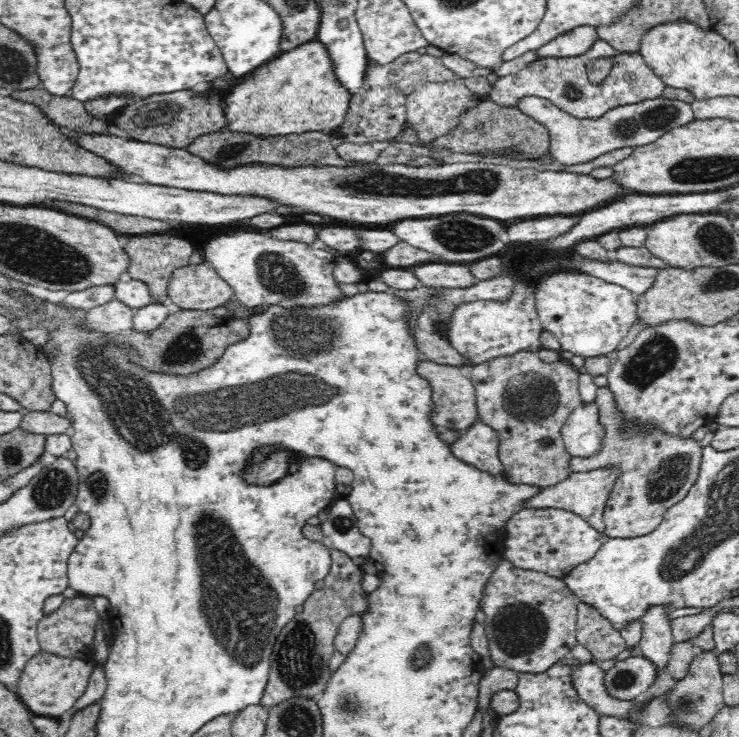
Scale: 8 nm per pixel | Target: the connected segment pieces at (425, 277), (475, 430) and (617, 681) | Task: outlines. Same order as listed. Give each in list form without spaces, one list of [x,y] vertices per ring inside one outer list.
[[[424,264],[411,271],[424,286],[436,289],[462,289],[478,282],[468,264]]]
[[[478,422],[464,432],[458,441],[450,444],[450,449],[458,459],[464,462],[488,471],[490,474],[500,474],[503,472],[502,461],[498,455],[500,440],[496,430],[488,424]]]
[[[633,655],[616,661],[614,666],[604,673],[603,683],[612,698],[634,700],[652,686],[656,677],[655,666],[647,658]]]

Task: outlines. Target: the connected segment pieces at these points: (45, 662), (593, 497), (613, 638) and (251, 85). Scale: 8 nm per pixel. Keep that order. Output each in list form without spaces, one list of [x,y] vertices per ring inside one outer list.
[[[41,648],[26,661],[18,677],[15,693],[32,715],[57,719],[64,712],[68,712],[84,694],[95,666],[96,663],[92,658],[62,657]]]
[[[602,468],[602,470],[592,470],[582,473],[570,473],[566,480],[543,489],[536,498],[532,498],[530,502],[526,502],[527,508],[560,508],[581,516],[592,528],[595,528],[600,536],[601,542],[610,540],[610,535],[606,533],[606,523],[603,516],[605,512],[605,502],[608,500],[610,491],[612,490],[615,476],[613,468]]]
[[[582,601],[577,610],[576,636],[597,662],[614,659],[627,649],[627,642],[614,623],[606,620],[594,605]]]
[[[316,38],[269,60],[234,86],[225,97],[226,128],[256,135],[300,134],[315,130],[329,134],[334,127],[344,124],[350,100],[350,90],[342,85],[342,81],[336,75],[330,49]]]

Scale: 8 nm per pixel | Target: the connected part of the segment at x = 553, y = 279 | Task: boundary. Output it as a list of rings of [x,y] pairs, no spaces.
[[[559,271],[536,284],[535,304],[539,322],[558,338],[561,351],[575,356],[598,357],[616,350],[637,321],[637,296],[589,274]]]

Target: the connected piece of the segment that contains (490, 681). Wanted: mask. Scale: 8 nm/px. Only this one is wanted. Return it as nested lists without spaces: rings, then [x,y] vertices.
[[[496,667],[488,670],[480,681],[478,704],[482,712],[484,712],[484,720],[490,720],[487,714],[487,706],[491,702],[491,698],[496,691],[510,689],[514,690],[520,682],[520,673],[518,671]]]

